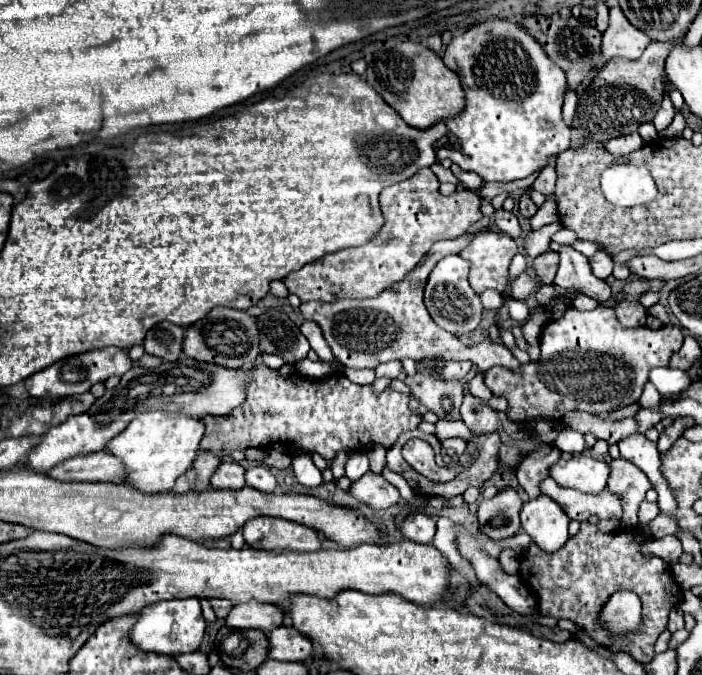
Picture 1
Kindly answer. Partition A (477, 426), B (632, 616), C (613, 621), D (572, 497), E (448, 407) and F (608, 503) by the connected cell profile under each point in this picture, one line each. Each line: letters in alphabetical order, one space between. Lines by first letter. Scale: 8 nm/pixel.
A
B C
D F
E

